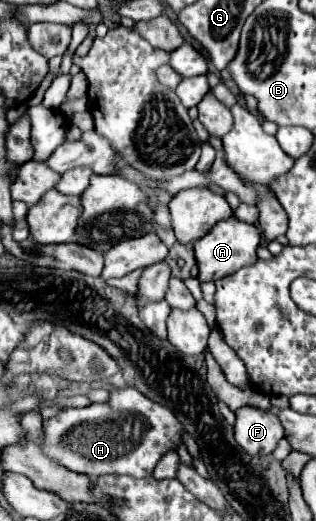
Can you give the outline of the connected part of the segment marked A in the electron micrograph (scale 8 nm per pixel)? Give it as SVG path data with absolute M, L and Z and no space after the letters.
M228 217L222 219L218 225L214 225L210 229L210 233L206 233L202 239L198 239L194 243L194 257L198 263L198 279L200 281L216 281L226 277L228 273L238 271L240 267L246 265L254 265L256 263L256 249L260 245L260 231L256 225L250 223L242 223L236 217Z

